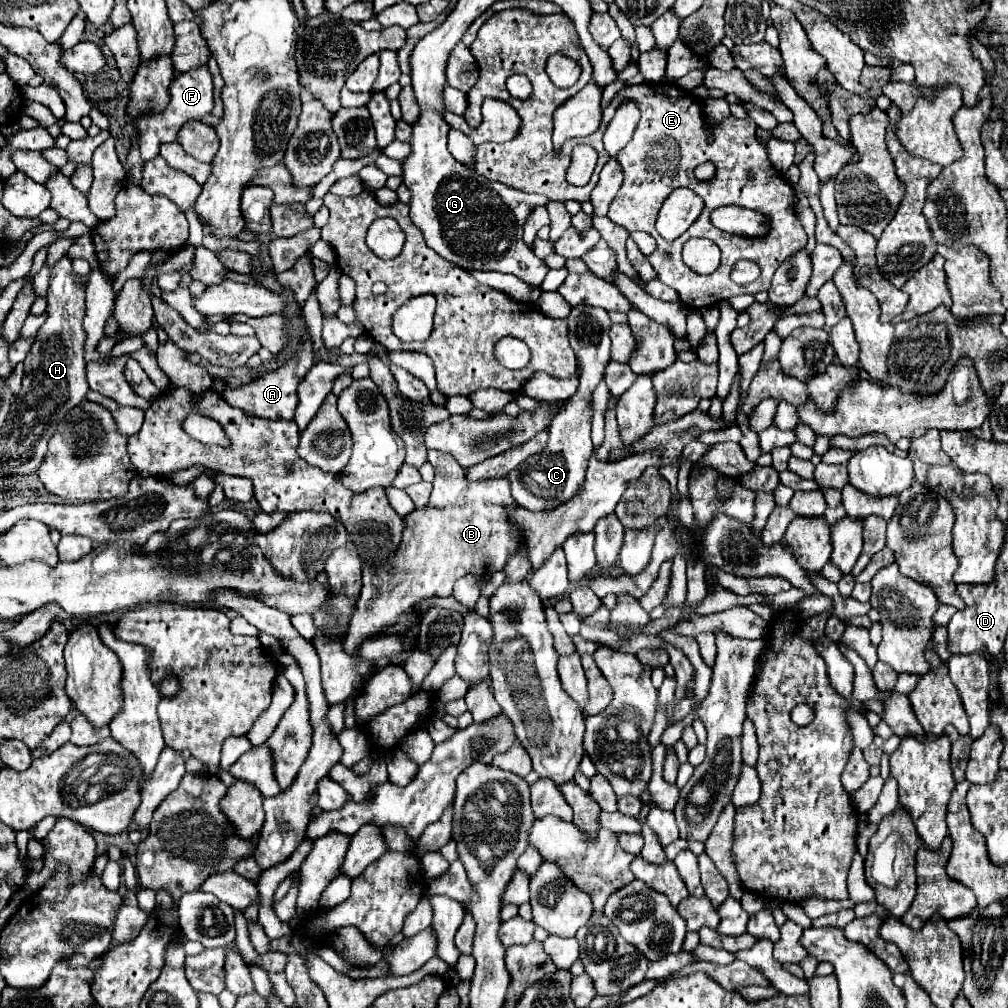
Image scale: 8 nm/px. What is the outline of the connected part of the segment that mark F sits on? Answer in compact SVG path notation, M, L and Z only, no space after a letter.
M208 66L188 70L182 76L174 78L174 82L170 86L170 106L160 114L146 114L138 120L138 130L140 130L138 150L140 150L140 156L144 162L160 156L160 146L174 142L182 124L186 124L190 120L202 120L206 114L212 112L212 106L214 106L212 88L214 86L212 86L212 76L208 72Z

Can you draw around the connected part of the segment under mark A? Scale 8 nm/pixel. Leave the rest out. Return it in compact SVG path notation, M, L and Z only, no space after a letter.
M306 328L306 334L302 336L302 340L298 342L296 352L276 370L266 370L260 376L252 378L248 384L242 384L238 388L226 388L224 390L224 398L228 404L238 406L242 410L246 410L248 414L260 416L260 418L270 418L270 420L292 420L294 418L294 410L298 404L298 396L296 396L296 388L298 384L304 380L306 372L310 370L314 360L314 350L312 350L312 336Z

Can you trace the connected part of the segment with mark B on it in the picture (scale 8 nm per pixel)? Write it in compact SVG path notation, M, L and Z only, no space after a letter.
M428 450L428 462L436 468L432 496L426 508L416 508L408 516L404 516L406 532L402 532L402 540L394 556L388 558L388 564L392 570L378 572L378 568L366 566L362 572L362 592L358 596L358 612L350 620L350 628L344 640L344 650L348 654L354 654L362 640L380 636L386 626L394 624L396 618L402 612L410 610L418 600L428 596L450 596L452 586L458 578L466 574L488 576L496 570L502 570L506 566L510 552L514 552L522 540L522 532L518 532L518 528L510 524L510 516L508 516L508 508L518 506L514 504L514 498L510 496L510 480L488 478L488 480L478 480L470 484L466 468L460 468L454 456L446 452L438 452L438 450Z

